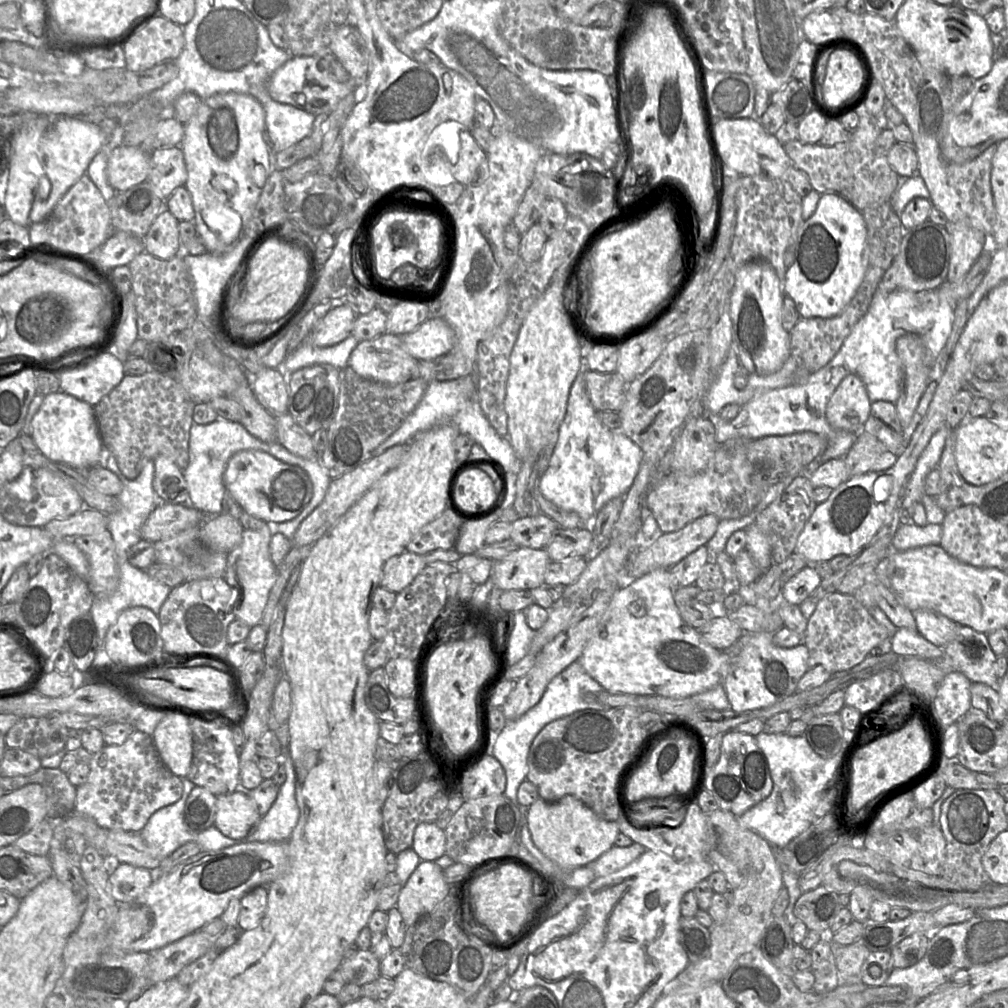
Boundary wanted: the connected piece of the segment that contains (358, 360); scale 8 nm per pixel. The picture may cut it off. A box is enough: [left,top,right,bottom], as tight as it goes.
[348,333,419,385]

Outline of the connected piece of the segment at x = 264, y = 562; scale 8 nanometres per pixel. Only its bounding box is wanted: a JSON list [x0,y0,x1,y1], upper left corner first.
[224,526,277,628]

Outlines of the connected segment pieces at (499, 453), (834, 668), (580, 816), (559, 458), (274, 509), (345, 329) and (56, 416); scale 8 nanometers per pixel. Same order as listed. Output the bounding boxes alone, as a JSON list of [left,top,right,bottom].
[[373,374,521,474],[802,592,891,674],[528,795,620,870],[538,370,643,523],[223,450,313,523],[310,304,357,347],[31,390,104,469]]

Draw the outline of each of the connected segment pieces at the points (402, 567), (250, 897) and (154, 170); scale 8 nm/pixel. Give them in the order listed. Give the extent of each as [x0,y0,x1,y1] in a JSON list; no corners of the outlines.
[[380,551,428,594],[238,886,268,931],[148,146,188,201]]

